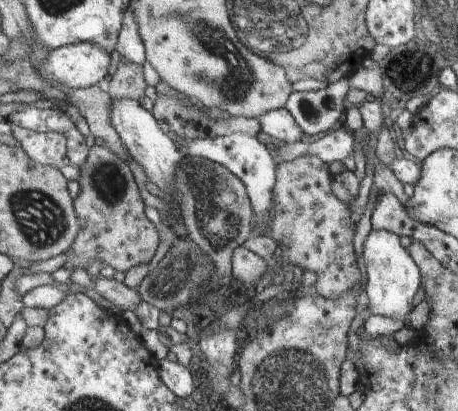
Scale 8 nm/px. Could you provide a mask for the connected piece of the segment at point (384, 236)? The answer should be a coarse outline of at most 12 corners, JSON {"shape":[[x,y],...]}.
{"shape":[[373,228],[363,244],[368,315],[407,326],[421,267],[401,235]]}

